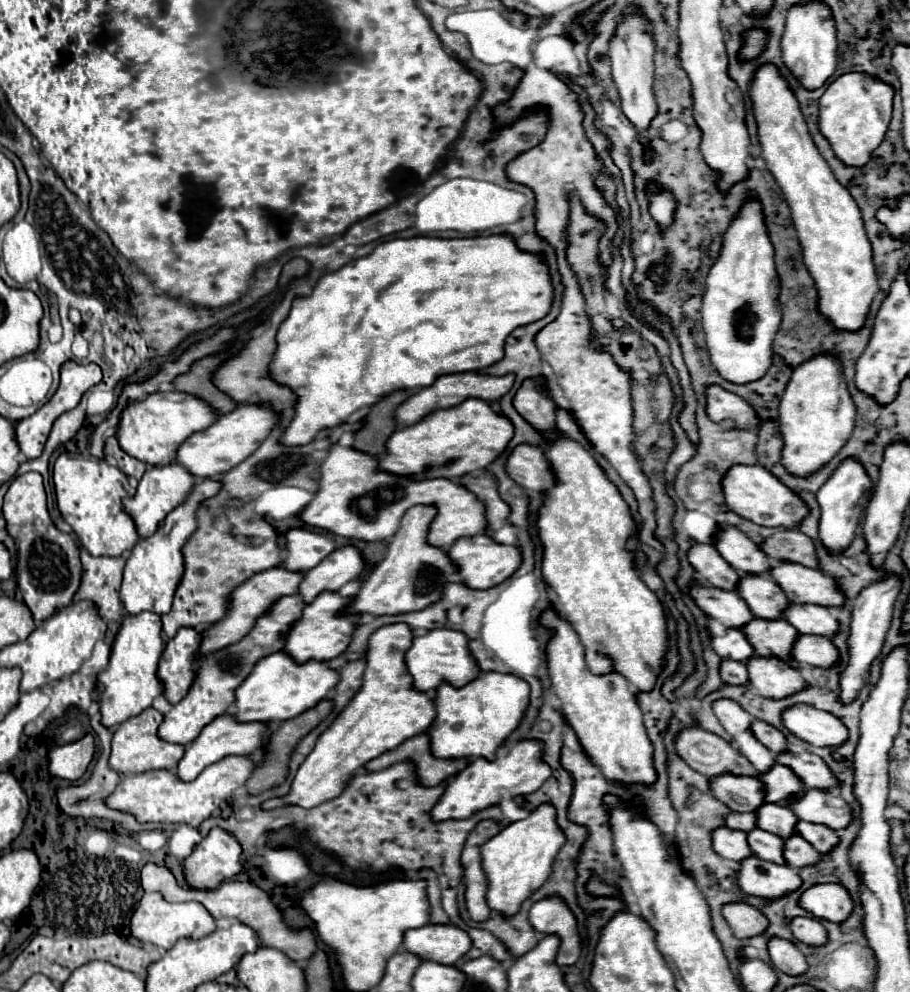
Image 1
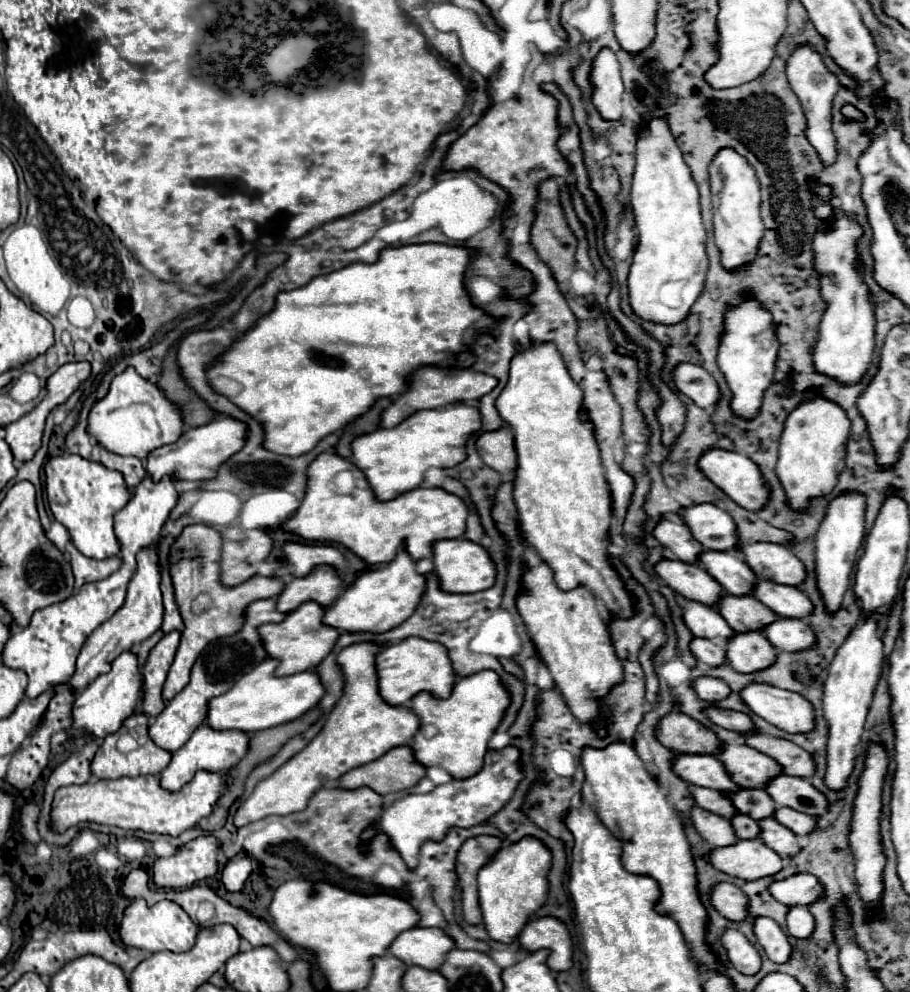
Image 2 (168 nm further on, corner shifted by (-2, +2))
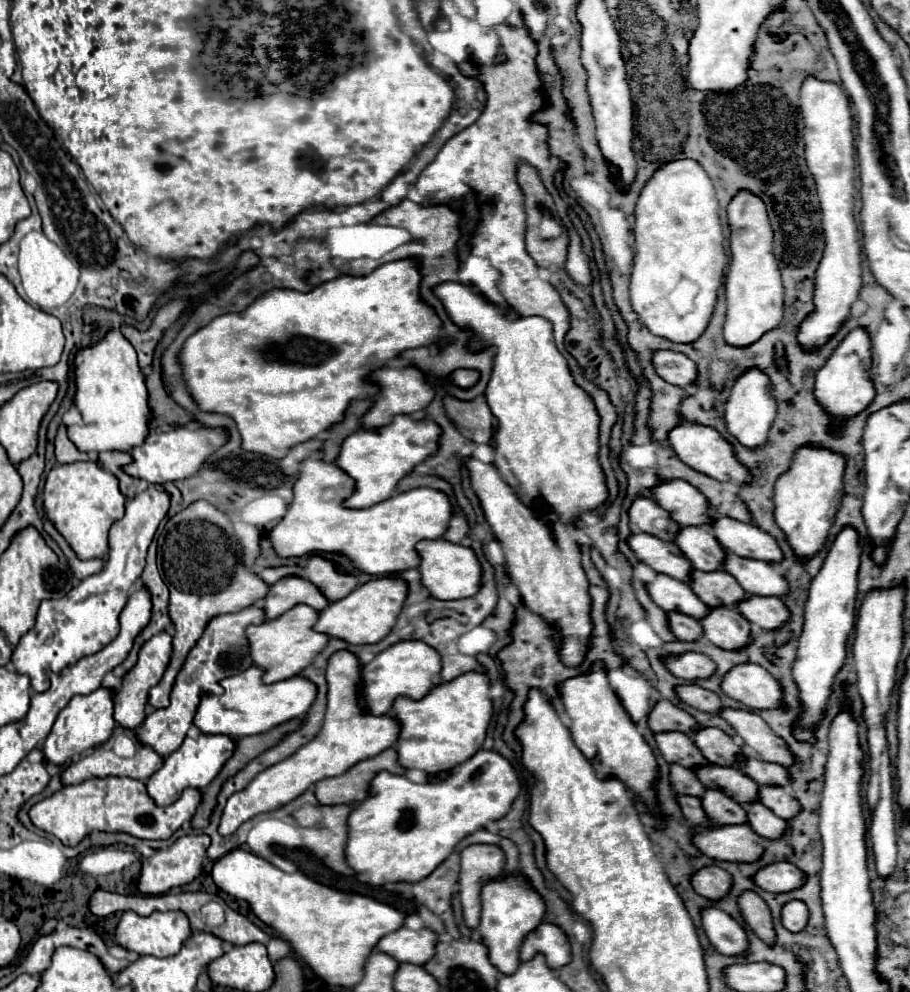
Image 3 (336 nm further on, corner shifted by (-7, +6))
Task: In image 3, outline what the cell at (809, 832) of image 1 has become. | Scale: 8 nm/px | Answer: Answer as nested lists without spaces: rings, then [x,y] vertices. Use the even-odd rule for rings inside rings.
[[[760,787],[760,803],[764,803],[784,821],[792,819],[792,815],[800,811],[800,803],[796,803],[796,799],[792,799],[784,787]]]

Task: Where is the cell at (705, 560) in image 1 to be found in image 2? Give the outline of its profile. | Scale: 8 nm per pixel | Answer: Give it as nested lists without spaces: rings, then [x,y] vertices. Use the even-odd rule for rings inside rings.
[[[661,519],[651,533],[665,549],[669,549],[677,559],[685,563],[695,563],[695,551],[703,551],[701,543],[691,539],[691,533],[683,523]]]

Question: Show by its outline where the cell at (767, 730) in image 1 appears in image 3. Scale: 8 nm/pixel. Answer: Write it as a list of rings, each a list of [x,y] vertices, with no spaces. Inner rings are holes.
[[[682,685],[682,687],[676,687],[676,693],[678,693],[680,701],[684,701],[686,705],[690,705],[690,707],[694,707],[698,711],[718,713],[720,707],[724,707],[716,693],[706,691],[700,685]]]

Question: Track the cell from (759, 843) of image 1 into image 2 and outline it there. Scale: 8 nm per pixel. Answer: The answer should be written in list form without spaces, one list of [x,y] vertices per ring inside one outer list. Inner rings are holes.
[[[735,813],[731,819],[731,825],[735,829],[735,835],[739,839],[755,839],[759,837],[759,825],[755,819],[751,819],[749,815],[741,815],[741,813]]]

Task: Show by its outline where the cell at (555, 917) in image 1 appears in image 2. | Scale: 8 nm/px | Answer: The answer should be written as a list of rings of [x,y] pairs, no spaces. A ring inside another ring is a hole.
[[[543,917],[529,921],[527,927],[519,935],[519,945],[525,951],[539,951],[539,949],[549,949],[547,957],[547,967],[553,973],[567,971],[571,969],[571,937],[567,927],[553,917]]]

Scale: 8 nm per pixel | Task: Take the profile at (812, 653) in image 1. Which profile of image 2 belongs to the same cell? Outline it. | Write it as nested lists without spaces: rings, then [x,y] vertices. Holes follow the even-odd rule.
[[[779,617],[763,627],[763,635],[781,651],[799,651],[799,647],[811,647],[815,643],[815,635],[811,635],[811,627],[803,619]]]

